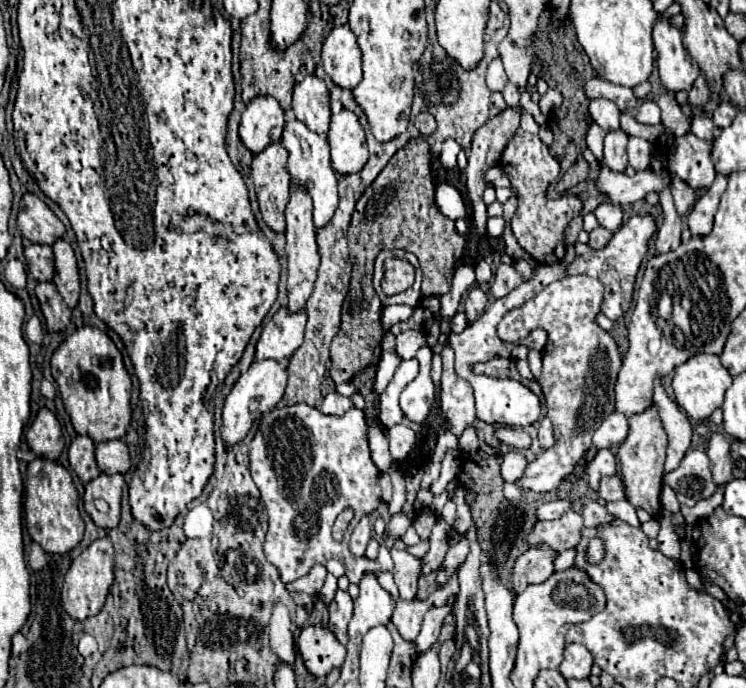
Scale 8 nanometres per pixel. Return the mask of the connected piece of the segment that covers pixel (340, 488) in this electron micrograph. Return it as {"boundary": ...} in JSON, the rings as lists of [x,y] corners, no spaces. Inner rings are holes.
{"boundary":[[[305,403],[287,405],[283,409],[275,407],[263,415],[249,445],[249,459],[251,477],[261,491],[269,517],[263,549],[267,561],[279,569],[283,583],[305,577],[311,567],[317,563],[325,565],[329,559],[339,559],[345,565],[345,575],[353,583],[359,583],[363,573],[379,575],[381,571],[393,569],[393,559],[387,549],[385,557],[375,561],[349,553],[351,529],[381,503],[379,469],[369,455],[363,411],[351,407],[345,415],[331,417],[321,415],[315,407]],[[347,507],[354,511],[353,521],[343,541],[335,541],[331,537],[333,521]]]}

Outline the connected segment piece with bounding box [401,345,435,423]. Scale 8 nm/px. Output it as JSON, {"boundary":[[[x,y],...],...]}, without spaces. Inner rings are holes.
{"boundary":[[[425,345],[417,351],[419,375],[403,389],[401,393],[401,409],[403,413],[415,421],[423,423],[435,403],[435,385],[431,379],[431,349]]]}

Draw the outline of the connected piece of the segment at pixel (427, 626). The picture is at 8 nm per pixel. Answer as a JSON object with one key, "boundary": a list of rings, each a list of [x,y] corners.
{"boundary":[[[447,603],[445,607],[427,611],[425,621],[423,621],[423,627],[421,627],[419,635],[415,637],[415,649],[419,649],[419,655],[423,655],[423,653],[435,643],[435,639],[439,637],[443,619],[449,615],[449,611],[451,611],[451,609],[449,609],[449,603]]]}

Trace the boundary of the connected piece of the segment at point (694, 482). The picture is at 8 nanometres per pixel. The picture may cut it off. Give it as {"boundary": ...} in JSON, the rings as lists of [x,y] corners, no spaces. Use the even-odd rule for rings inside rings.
{"boundary":[[[689,449],[673,473],[665,475],[665,483],[675,491],[679,503],[693,507],[697,501],[711,497],[717,491],[711,463],[705,451]]]}

